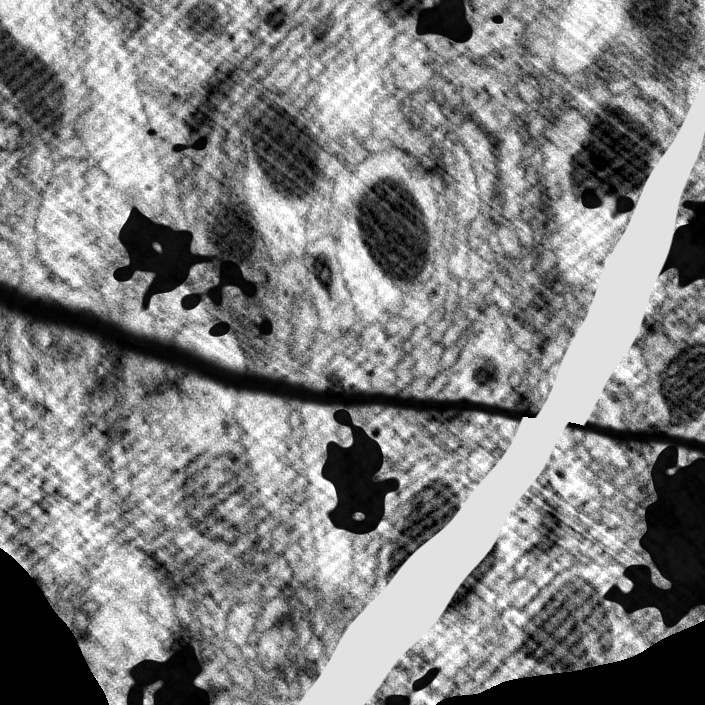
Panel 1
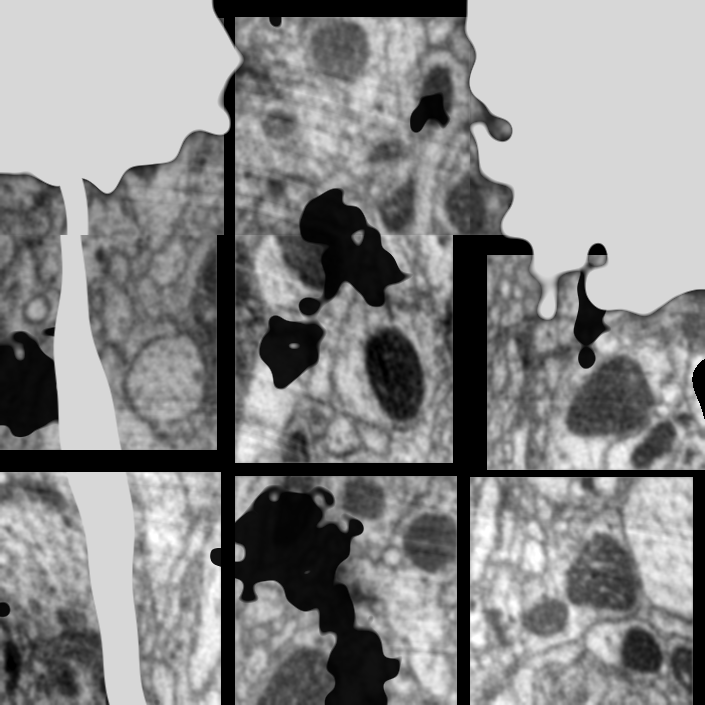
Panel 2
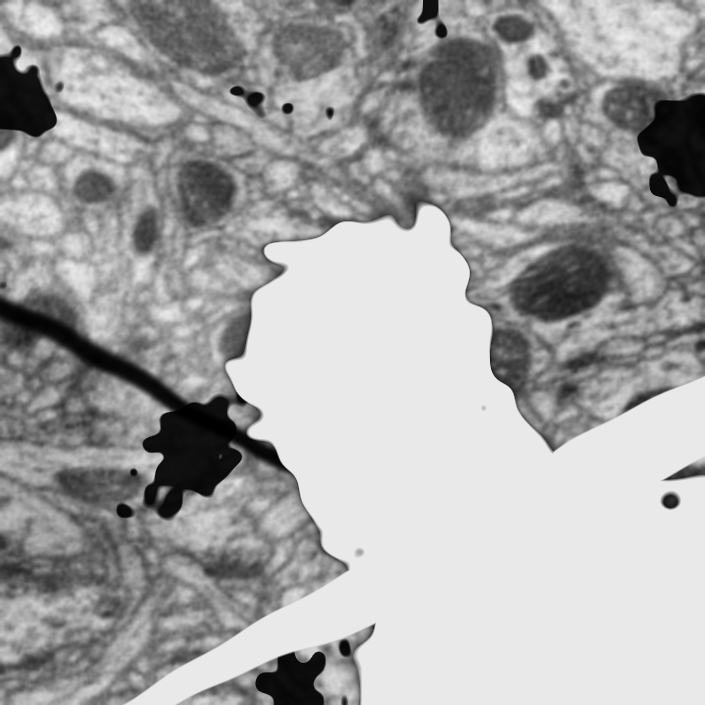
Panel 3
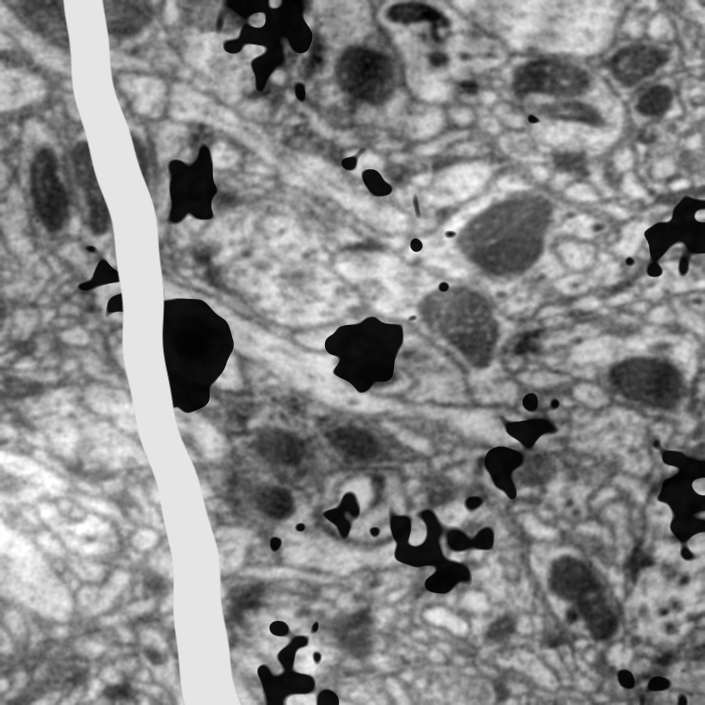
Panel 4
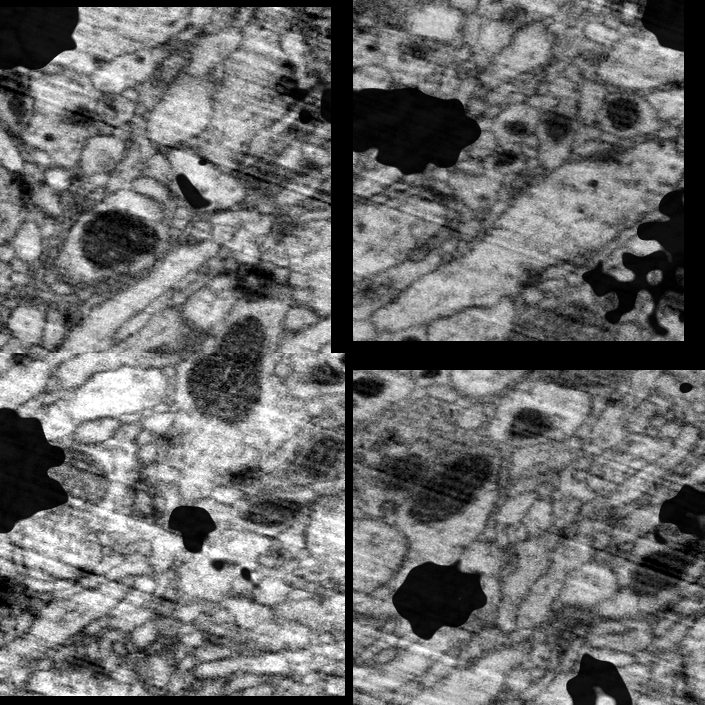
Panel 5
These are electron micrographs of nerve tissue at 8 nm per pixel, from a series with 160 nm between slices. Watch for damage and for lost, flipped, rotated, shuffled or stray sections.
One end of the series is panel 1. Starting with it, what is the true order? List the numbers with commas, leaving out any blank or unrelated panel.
1, 2, 3, 4, 5

